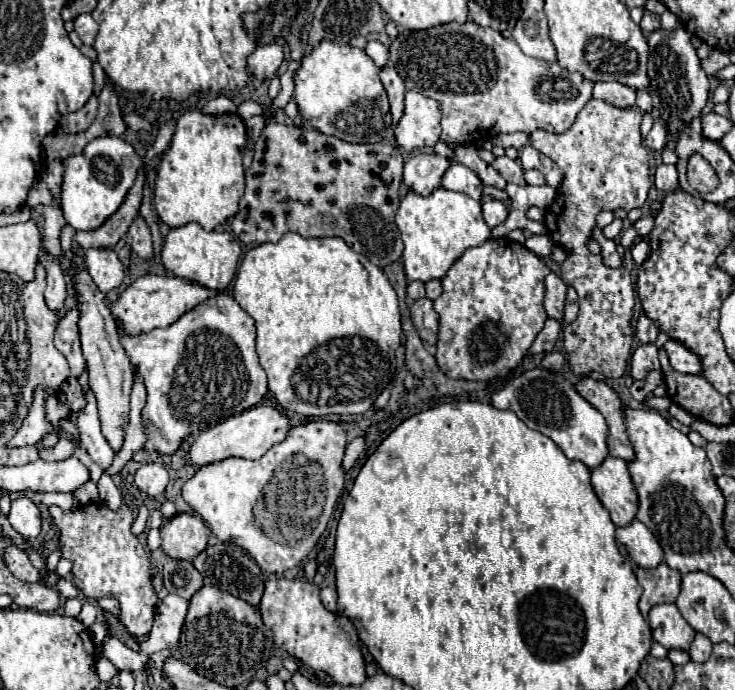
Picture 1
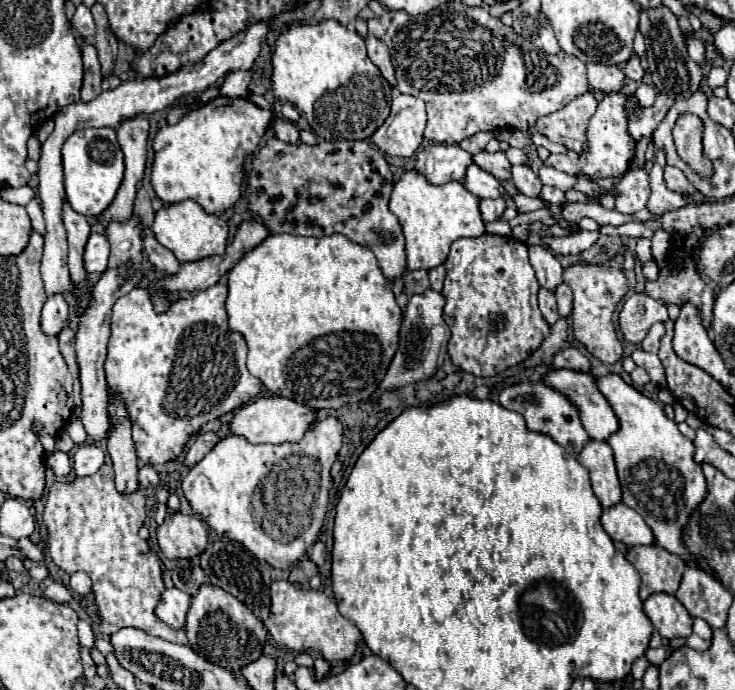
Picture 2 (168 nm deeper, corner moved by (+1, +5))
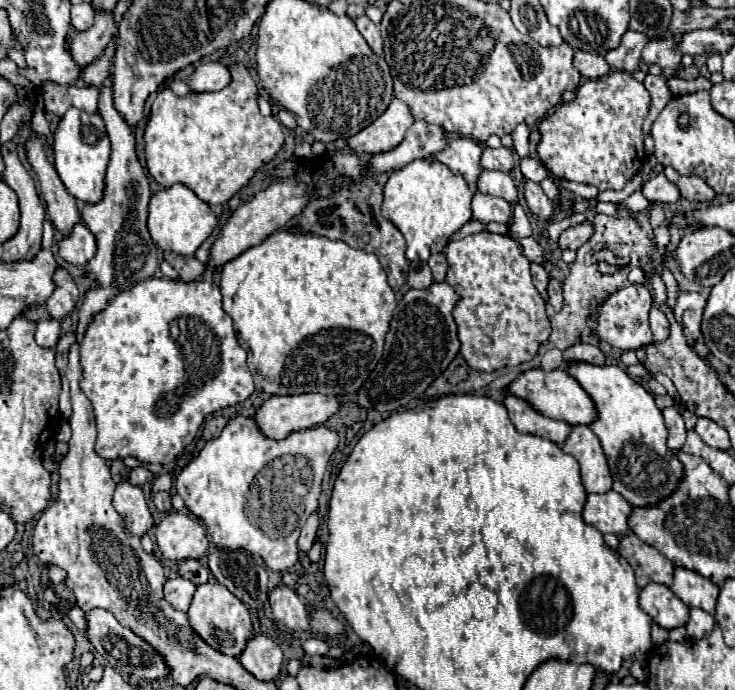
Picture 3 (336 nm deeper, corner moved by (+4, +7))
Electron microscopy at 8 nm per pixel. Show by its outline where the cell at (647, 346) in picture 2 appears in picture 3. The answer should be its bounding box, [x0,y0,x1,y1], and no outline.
[649,303,669,343]

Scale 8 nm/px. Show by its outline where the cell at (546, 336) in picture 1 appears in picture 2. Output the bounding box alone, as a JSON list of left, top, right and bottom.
[538,289,560,325]

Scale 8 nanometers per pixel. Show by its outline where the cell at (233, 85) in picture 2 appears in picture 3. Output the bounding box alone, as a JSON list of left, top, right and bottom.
[187,63,231,91]

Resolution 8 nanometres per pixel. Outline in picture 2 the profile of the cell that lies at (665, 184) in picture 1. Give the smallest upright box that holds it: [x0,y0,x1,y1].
[664,165,694,195]

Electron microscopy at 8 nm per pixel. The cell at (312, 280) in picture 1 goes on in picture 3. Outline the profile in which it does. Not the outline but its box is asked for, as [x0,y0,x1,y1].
[219,229,395,397]

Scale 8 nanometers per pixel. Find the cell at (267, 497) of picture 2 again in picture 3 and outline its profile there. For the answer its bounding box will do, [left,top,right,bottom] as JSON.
[175,415,337,573]

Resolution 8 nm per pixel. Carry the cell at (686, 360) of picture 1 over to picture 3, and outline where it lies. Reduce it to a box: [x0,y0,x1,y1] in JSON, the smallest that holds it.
[675,293,705,345]

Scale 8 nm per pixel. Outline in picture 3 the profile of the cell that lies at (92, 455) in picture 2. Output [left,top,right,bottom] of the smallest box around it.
[79,277,255,463]

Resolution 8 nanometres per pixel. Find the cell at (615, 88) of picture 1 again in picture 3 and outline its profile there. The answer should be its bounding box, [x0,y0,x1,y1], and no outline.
[573,49,609,79]

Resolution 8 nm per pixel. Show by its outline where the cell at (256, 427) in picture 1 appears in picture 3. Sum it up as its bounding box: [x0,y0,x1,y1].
[255,393,339,439]

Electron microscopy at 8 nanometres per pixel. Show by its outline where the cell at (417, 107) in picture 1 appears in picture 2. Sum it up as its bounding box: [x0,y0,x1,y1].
[372,93,426,157]

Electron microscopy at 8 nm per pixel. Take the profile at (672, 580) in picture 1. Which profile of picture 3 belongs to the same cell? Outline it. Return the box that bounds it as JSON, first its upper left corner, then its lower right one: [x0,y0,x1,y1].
[617,533,675,589]

